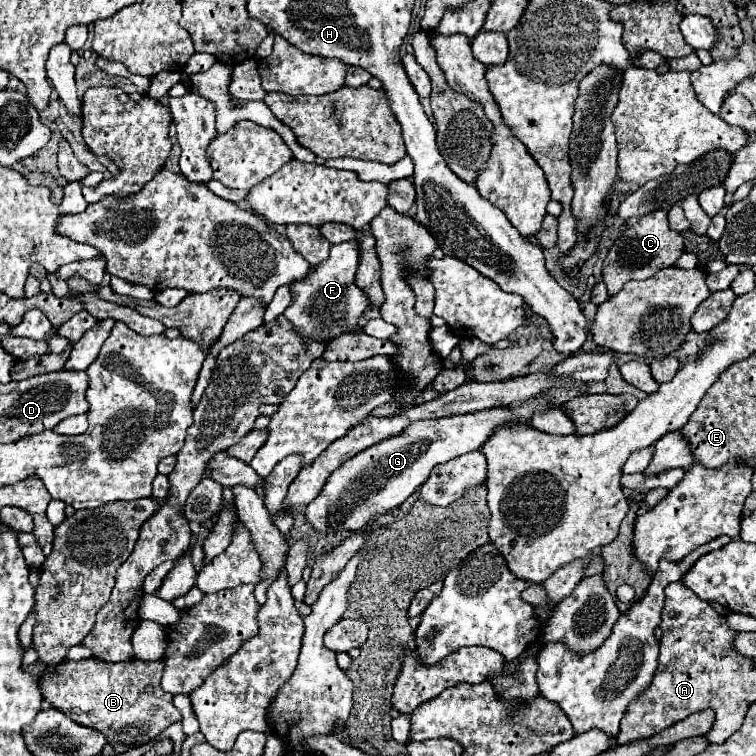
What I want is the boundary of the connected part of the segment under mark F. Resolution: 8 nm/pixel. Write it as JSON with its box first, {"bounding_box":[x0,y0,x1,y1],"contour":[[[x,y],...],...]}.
{"bounding_box":[284,241,368,343],"contour":[[[346,241],[332,245],[330,257],[326,261],[314,265],[304,279],[290,283],[292,303],[290,307],[286,307],[284,317],[292,323],[294,331],[304,341],[330,343],[332,339],[344,333],[352,333],[360,327],[360,317],[368,309],[368,297],[354,283],[356,267],[358,267],[358,243]]]}

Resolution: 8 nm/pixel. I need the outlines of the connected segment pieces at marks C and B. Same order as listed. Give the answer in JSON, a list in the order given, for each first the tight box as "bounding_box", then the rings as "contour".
[{"bounding_box":[602,209,684,295],"contour":[[[658,209],[658,211],[642,215],[632,227],[628,227],[614,241],[610,253],[604,259],[602,279],[608,287],[608,295],[616,295],[624,287],[624,283],[628,283],[632,279],[648,279],[656,271],[664,269],[664,267],[672,267],[682,253],[684,253],[682,235],[668,227],[666,211]]]},{"bounding_box":[42,657,180,753],"contour":[[[90,657],[90,659],[68,661],[68,663],[60,665],[56,675],[44,677],[42,691],[44,691],[44,699],[48,699],[52,703],[52,707],[62,709],[64,713],[68,713],[68,717],[72,721],[78,721],[80,725],[102,731],[106,735],[108,743],[114,747],[114,751],[124,753],[132,747],[138,747],[138,745],[144,745],[144,743],[156,739],[166,727],[180,721],[180,713],[172,703],[172,695],[162,691],[162,687],[160,687],[162,673],[164,673],[162,659],[158,659],[158,661],[128,659],[128,661],[110,663],[110,661],[100,661],[100,659]]]}]

